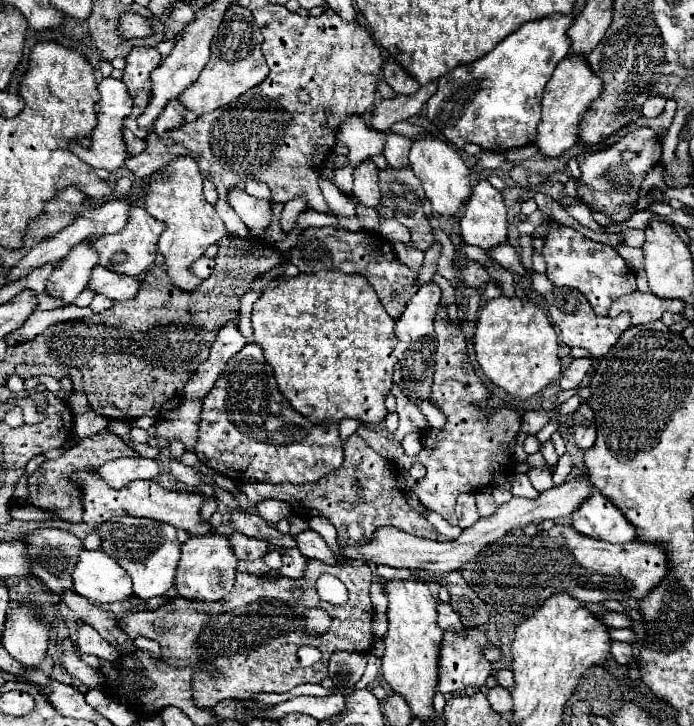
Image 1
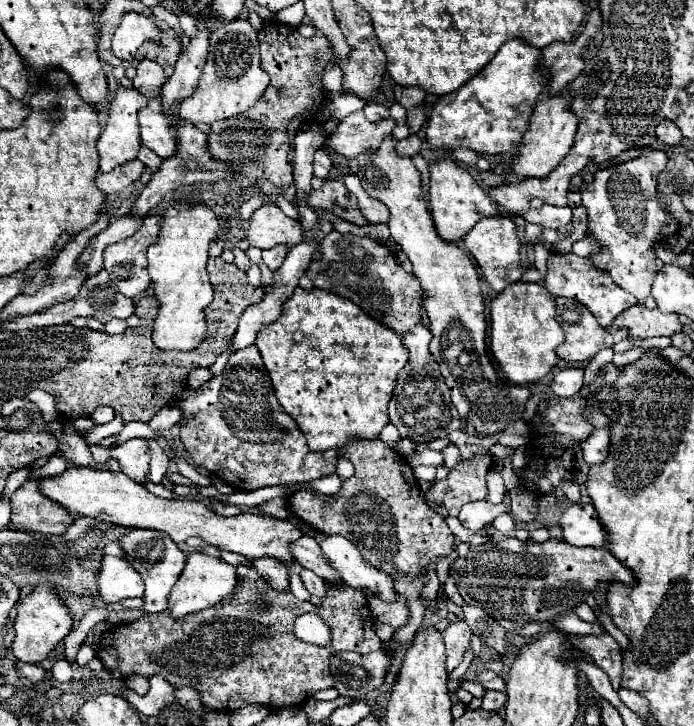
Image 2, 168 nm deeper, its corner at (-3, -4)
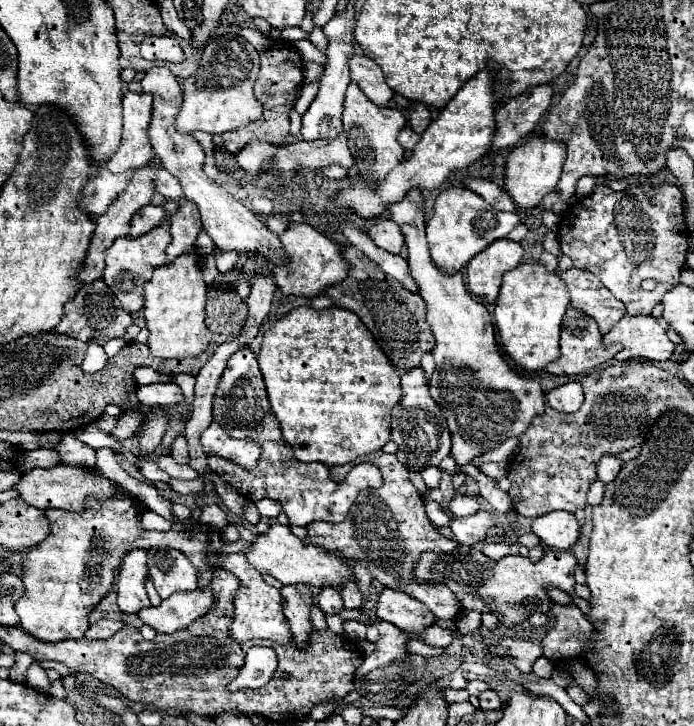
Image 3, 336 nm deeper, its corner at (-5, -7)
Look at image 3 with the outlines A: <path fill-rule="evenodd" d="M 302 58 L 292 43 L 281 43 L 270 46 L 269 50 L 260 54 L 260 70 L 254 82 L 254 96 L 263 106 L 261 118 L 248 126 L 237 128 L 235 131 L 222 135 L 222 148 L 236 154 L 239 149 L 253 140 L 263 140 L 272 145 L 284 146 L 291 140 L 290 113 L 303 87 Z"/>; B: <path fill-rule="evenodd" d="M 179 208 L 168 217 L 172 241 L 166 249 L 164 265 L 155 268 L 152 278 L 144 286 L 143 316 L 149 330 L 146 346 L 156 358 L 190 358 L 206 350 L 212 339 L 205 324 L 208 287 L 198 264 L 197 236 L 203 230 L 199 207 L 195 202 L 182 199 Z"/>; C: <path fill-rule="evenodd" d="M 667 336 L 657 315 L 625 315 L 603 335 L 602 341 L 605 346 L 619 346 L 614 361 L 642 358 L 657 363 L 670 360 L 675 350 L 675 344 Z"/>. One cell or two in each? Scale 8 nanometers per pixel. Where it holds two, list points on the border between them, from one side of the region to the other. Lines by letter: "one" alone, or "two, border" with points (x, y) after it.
A: one
B: two, border (196, 254), (194, 252), (181, 254), (171, 263), (164, 265)
C: one

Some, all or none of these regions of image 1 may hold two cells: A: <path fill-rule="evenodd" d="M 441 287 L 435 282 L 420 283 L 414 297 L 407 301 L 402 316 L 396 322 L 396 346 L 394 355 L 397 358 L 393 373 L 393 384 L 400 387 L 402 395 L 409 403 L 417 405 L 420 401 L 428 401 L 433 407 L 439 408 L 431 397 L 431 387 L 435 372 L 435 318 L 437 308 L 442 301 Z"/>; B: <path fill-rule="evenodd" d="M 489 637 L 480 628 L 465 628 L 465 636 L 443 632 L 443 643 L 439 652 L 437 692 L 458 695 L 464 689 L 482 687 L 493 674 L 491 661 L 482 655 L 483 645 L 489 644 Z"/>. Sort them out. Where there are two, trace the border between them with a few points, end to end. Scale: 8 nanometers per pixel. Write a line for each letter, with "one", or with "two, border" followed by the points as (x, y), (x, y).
A: one
B: one

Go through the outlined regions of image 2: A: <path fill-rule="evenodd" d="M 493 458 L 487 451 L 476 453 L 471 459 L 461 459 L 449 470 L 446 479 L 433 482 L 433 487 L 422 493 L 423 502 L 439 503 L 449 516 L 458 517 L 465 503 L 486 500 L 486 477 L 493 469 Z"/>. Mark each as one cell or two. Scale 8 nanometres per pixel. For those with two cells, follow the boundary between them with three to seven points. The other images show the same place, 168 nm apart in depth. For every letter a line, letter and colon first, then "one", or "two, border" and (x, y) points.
A: one

